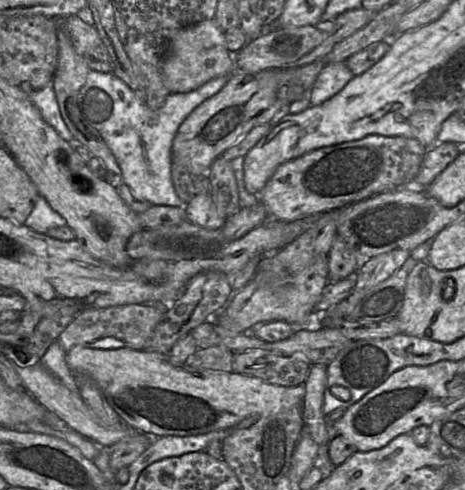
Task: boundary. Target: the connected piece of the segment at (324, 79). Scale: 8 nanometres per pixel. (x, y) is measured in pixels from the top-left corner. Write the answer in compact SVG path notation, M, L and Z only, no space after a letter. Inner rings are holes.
M345 61L325 64L310 89L310 103L318 106L327 101L354 77Z

